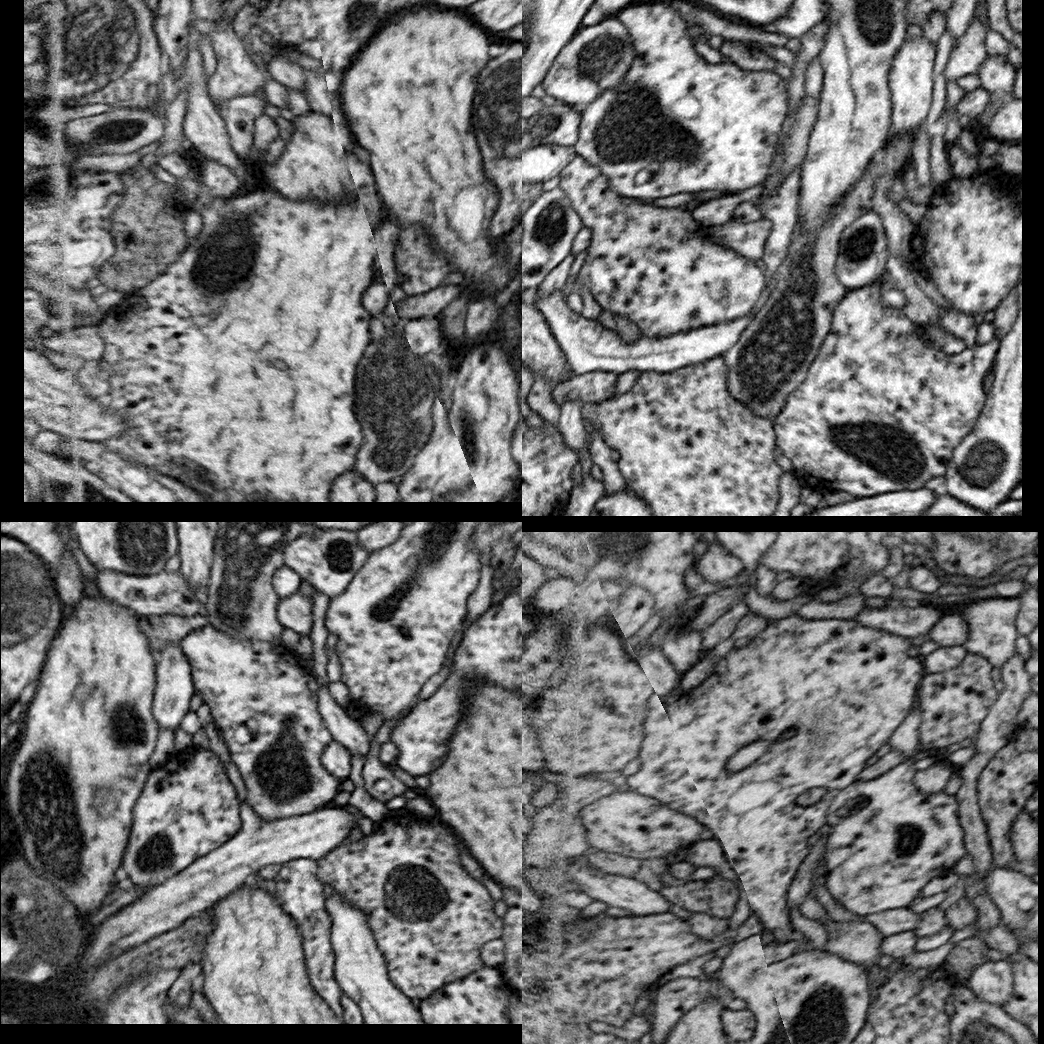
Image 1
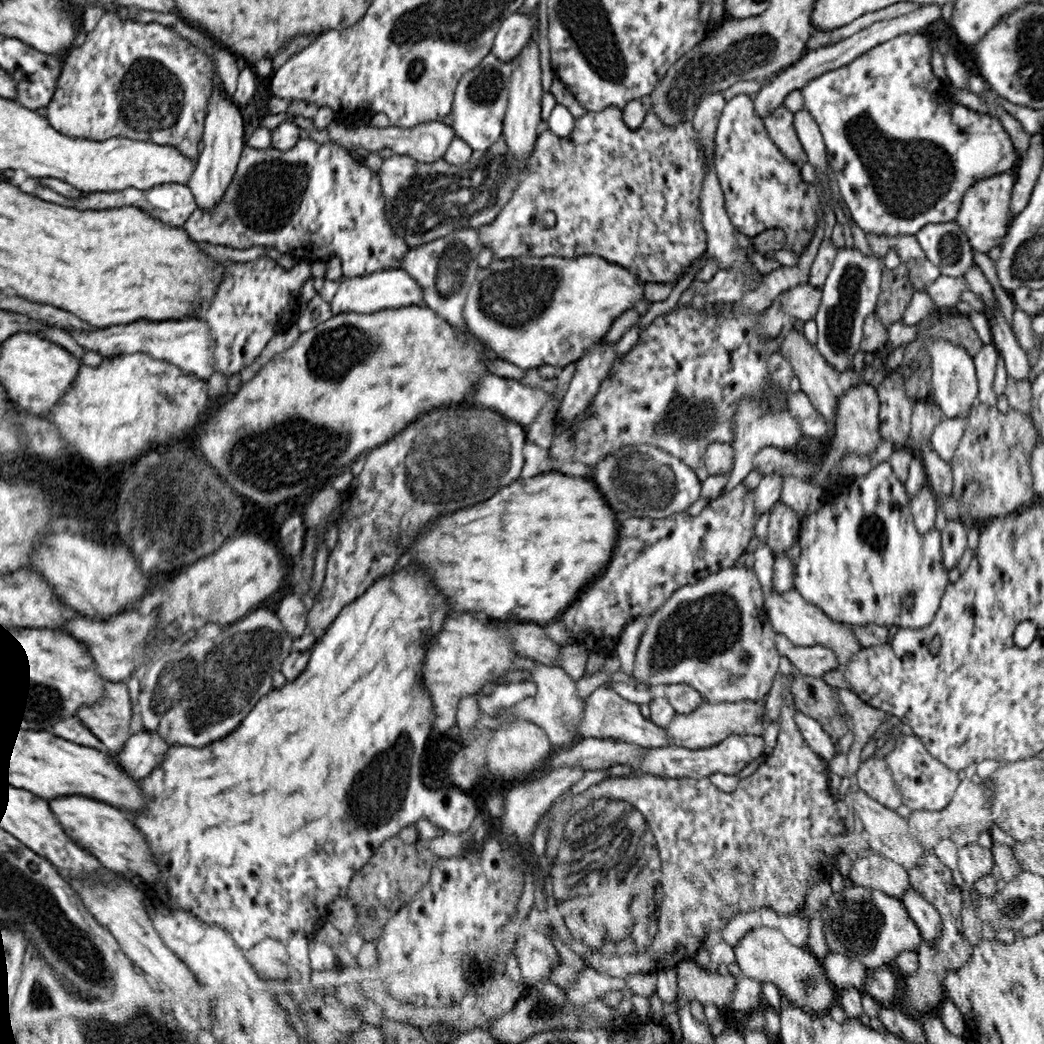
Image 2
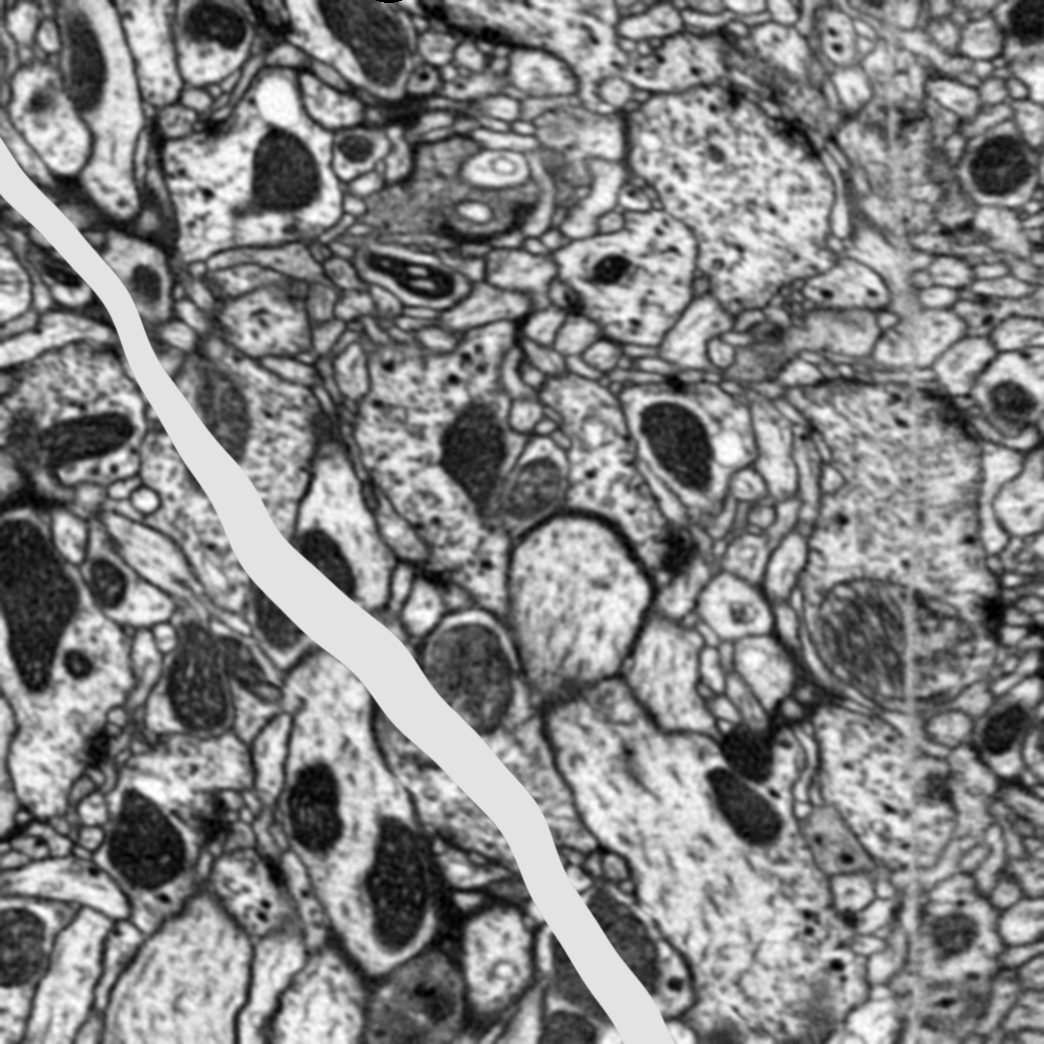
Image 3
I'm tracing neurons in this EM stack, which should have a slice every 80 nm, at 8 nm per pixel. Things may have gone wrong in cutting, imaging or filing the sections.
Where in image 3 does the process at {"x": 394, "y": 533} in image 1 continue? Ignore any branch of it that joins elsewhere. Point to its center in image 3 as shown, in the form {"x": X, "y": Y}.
{"x": 71, "y": 535}

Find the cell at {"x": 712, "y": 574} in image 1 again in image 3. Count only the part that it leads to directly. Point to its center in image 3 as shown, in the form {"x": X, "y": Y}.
{"x": 780, "y": 9}

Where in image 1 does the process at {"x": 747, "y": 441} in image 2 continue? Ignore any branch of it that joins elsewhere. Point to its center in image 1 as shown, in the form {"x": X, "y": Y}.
{"x": 1030, "y": 910}

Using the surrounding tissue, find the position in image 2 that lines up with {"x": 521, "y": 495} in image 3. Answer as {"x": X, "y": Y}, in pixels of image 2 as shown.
{"x": 644, "y": 475}

